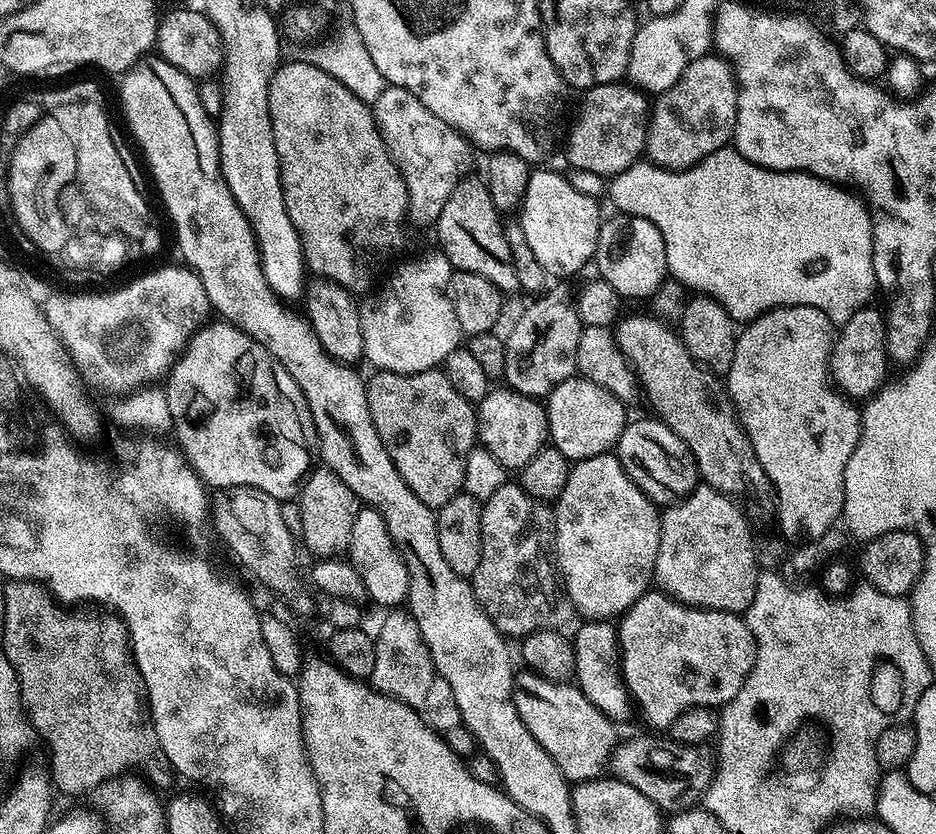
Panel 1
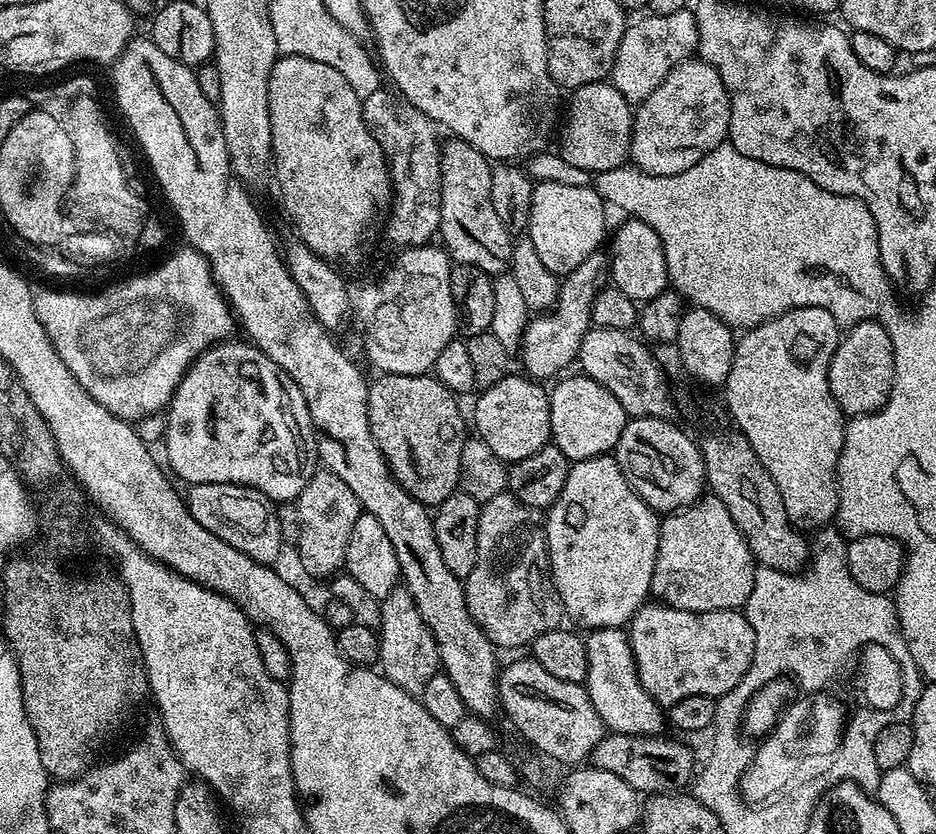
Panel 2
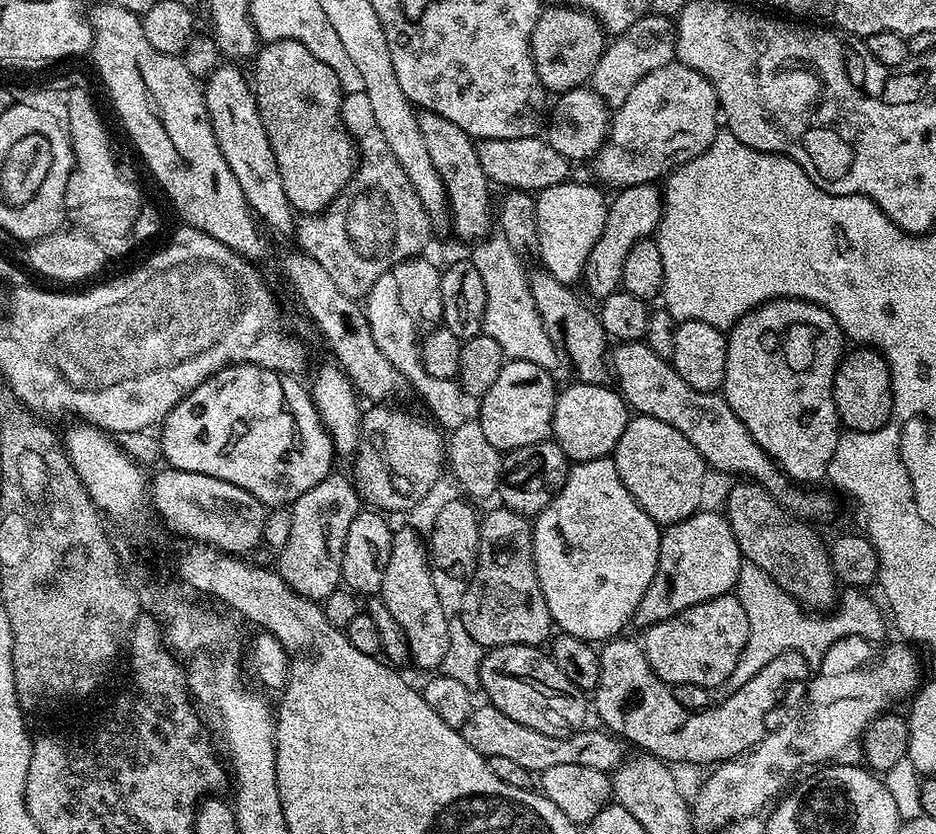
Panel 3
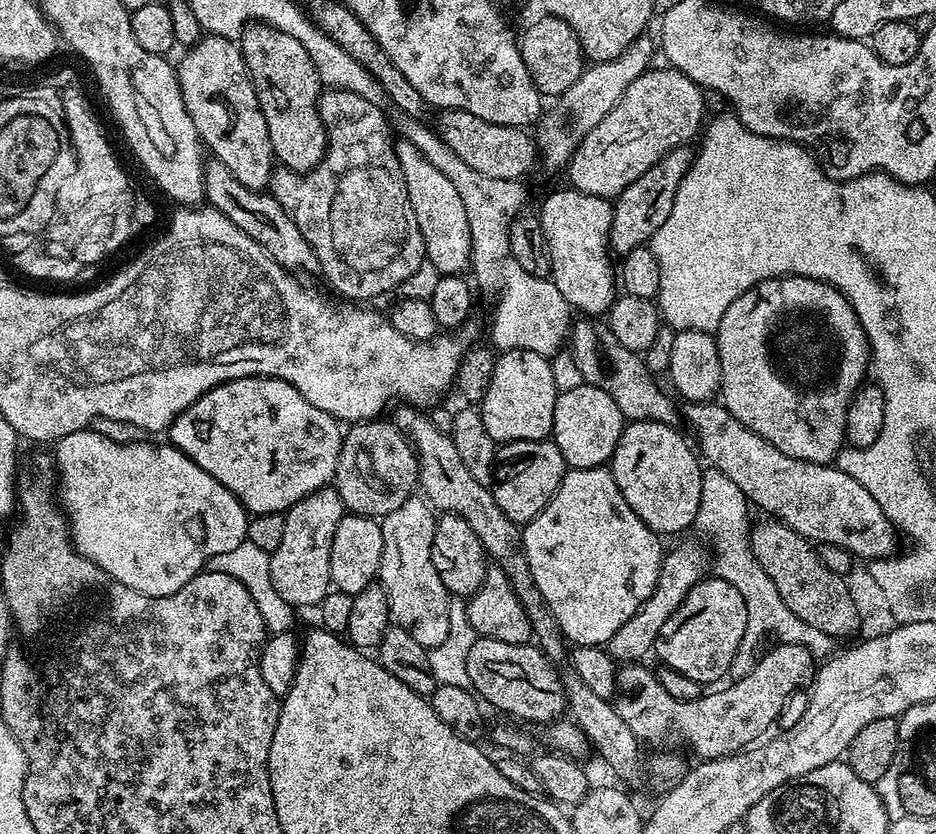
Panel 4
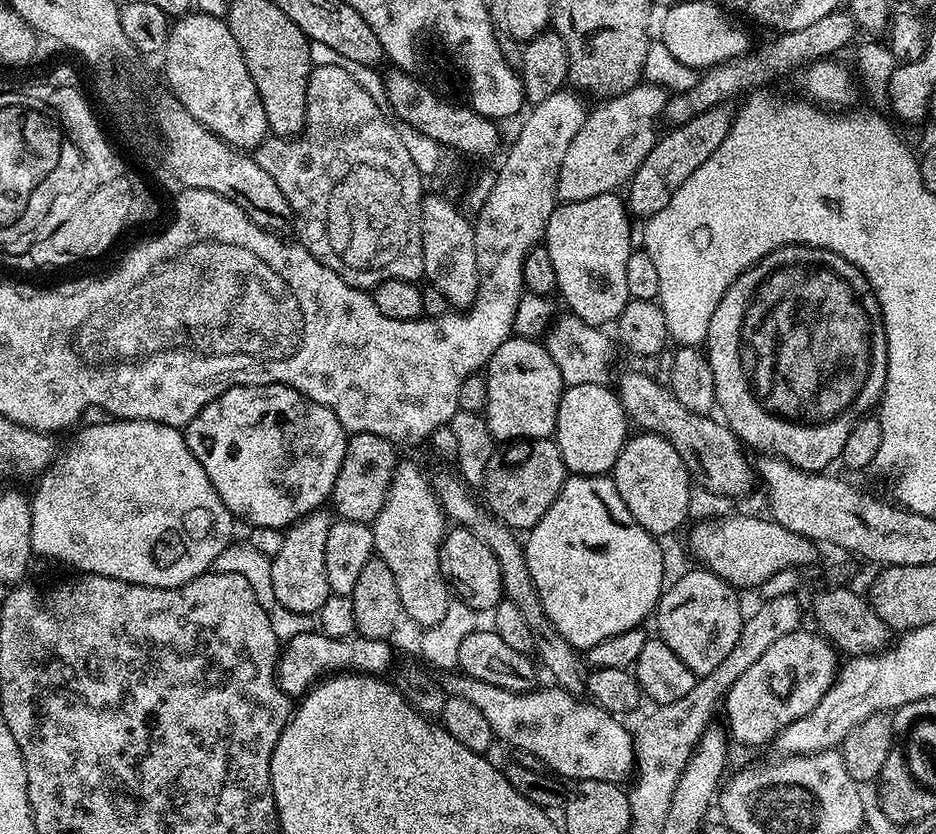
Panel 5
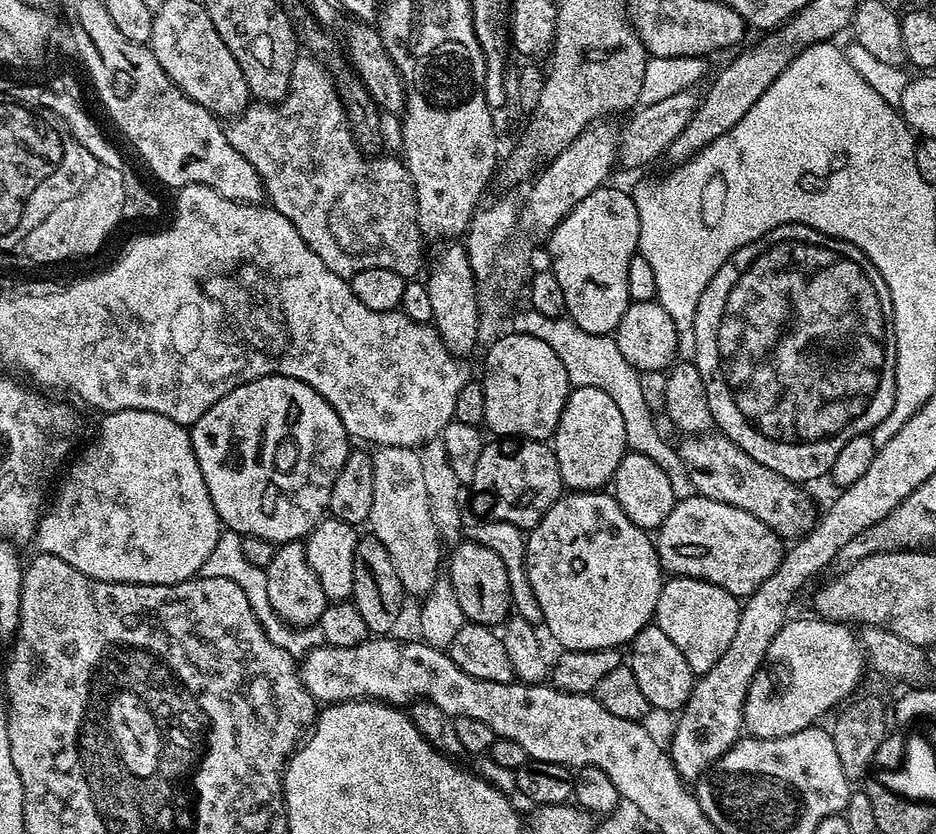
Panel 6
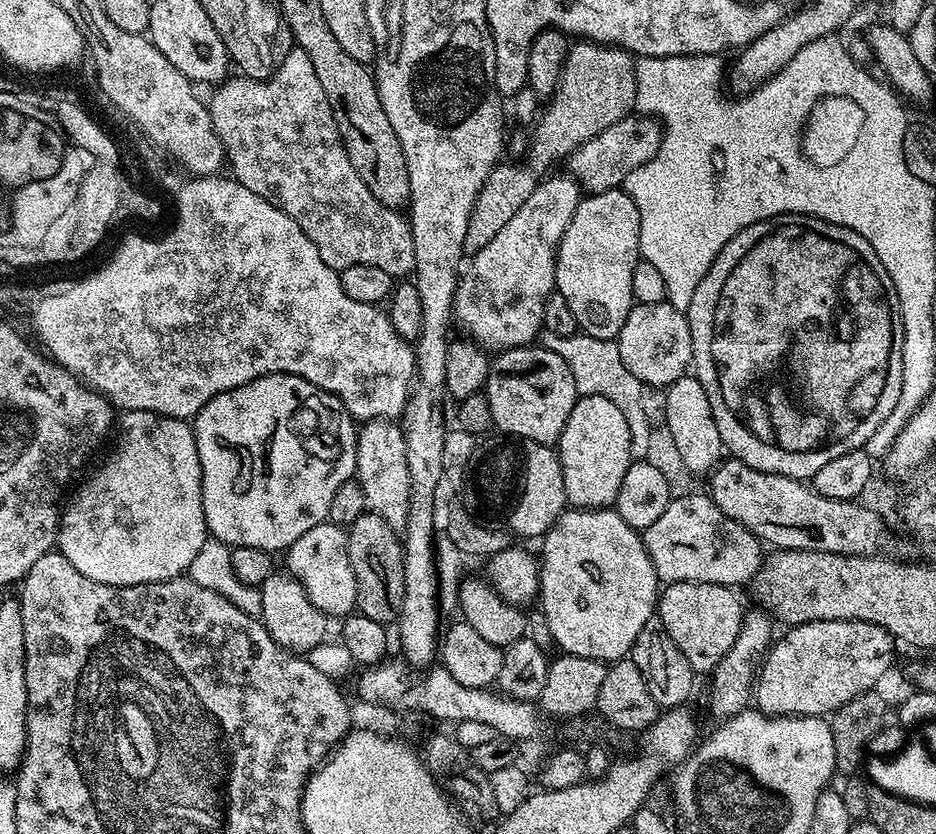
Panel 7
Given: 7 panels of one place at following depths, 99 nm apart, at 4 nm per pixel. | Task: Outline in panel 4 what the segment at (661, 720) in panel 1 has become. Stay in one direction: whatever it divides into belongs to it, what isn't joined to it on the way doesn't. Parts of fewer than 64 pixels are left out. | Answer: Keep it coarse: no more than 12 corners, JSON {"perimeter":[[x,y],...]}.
{"perimeter":[[701,578],[654,652],[702,686],[727,677],[746,602]]}

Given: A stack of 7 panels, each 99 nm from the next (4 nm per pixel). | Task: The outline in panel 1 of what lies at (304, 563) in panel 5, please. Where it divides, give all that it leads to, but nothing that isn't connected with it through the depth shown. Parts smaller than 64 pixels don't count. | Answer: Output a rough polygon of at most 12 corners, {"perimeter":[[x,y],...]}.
{"perimeter":[[316,466],[298,493],[302,544],[347,553],[362,507],[338,474]]}

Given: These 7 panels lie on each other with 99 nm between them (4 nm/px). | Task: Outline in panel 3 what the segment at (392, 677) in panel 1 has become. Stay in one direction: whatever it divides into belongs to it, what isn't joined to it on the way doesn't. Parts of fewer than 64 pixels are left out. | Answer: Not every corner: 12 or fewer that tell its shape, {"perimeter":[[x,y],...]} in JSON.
{"perimeter":[[392,534],[378,593],[411,663],[439,669],[449,613],[426,544]]}

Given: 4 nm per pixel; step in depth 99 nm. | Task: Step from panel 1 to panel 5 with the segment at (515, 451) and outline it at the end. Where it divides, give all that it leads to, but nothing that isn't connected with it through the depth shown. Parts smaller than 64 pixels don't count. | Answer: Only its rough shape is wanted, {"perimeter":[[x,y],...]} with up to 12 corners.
{"perimeter":[[513,334],[486,365],[493,441],[556,430],[566,387],[539,339]]}

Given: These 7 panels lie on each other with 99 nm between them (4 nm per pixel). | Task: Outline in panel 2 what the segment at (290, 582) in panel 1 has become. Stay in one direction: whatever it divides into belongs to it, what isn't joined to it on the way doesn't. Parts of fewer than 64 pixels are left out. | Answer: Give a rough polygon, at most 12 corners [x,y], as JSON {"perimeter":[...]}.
{"perimeter":[[193,484],[190,514],[210,534],[275,565],[273,501],[238,484]]}

